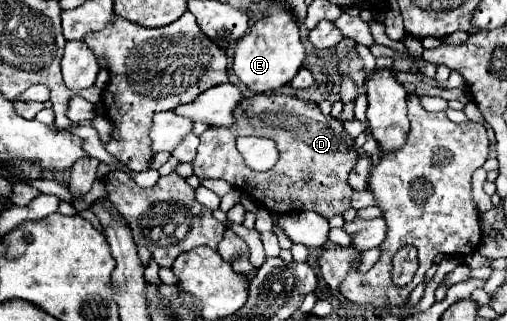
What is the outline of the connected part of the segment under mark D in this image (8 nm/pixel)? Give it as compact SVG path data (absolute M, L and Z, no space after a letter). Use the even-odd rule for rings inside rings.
M261 93L241 101L243 109L237 109L237 127L209 127L201 135L201 145L193 161L195 175L201 179L219 177L233 187L243 189L271 213L283 215L289 211L315 211L325 219L343 215L351 207L351 187L347 175L355 167L359 153L353 149L355 139L345 131L343 123L331 115L323 115L319 105L291 95ZM239 135L267 137L277 143L281 153L273 169L265 173L249 171L241 153L235 149Z

